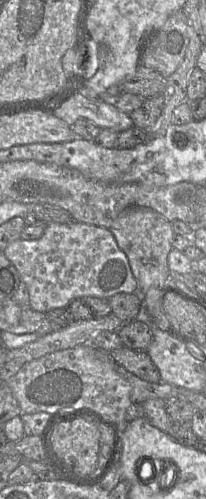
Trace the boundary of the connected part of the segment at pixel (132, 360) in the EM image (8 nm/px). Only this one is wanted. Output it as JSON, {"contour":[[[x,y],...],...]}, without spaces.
{"contour":[[[125,346],[110,351],[112,359],[121,367],[142,380],[159,383],[160,373],[146,351],[137,351]]]}

